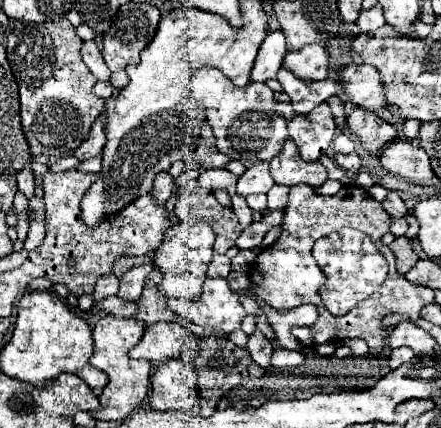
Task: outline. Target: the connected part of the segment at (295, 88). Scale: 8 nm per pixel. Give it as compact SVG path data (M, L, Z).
M283 68L279 70L277 80L281 82L283 90L291 98L295 114L301 114L301 116L309 114L315 106L323 104L329 96L333 96L339 90L339 82L333 78L307 84L305 80L295 80L291 72L283 72Z

